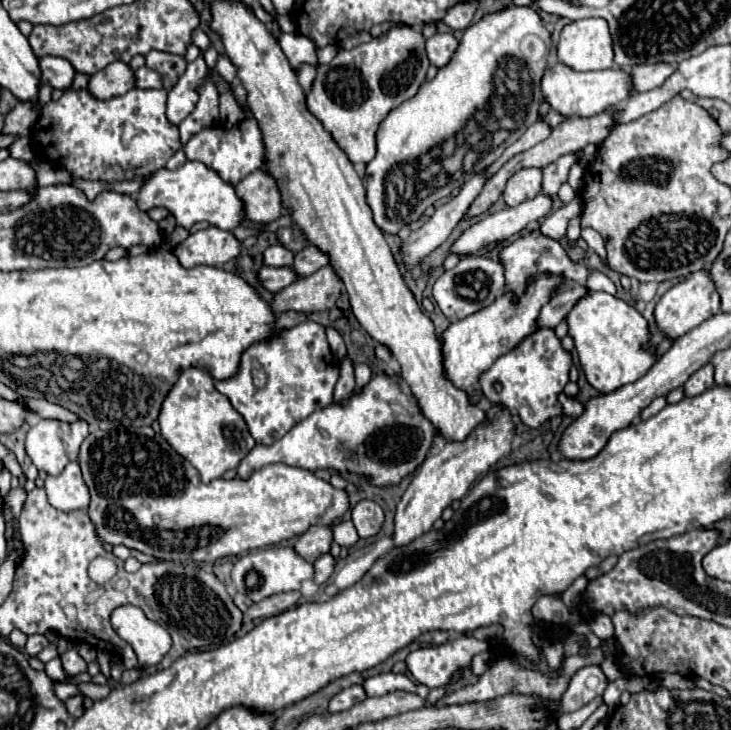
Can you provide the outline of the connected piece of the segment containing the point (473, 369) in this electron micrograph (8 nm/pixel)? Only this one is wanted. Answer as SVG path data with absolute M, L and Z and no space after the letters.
M537 273L537 277L529 277L529 289L525 289L525 297L513 305L505 293L493 301L493 305L487 305L485 309L451 323L441 339L443 345L443 357L445 357L445 371L447 377L463 391L467 391L473 401L479 401L481 391L475 389L475 383L483 371L487 371L503 353L511 351L515 345L519 345L527 335L533 333L533 321L537 321L537 309L557 293L565 277L557 277L557 273Z

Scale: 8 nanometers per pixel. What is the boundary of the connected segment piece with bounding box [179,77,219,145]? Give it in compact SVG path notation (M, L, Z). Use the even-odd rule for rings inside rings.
M207 77L205 85L199 87L199 101L193 113L189 113L181 123L179 123L179 135L181 145L189 141L191 135L199 133L205 127L215 125L219 119L219 93L211 77Z

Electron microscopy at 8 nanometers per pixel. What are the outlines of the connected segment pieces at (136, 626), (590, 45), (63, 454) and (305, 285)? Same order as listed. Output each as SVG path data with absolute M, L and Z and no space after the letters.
M135 605L115 607L111 613L111 625L115 633L133 647L139 659L137 669L123 671L121 683L124 685L137 681L143 668L155 669L171 649L171 635L159 623L149 621Z
M591 17L565 25L557 47L557 57L575 71L613 67L613 39L607 21Z
M39 419L39 423L27 431L27 455L31 457L33 465L39 471L47 475L59 475L69 461L77 459L77 451L87 435L89 435L89 429L85 421L67 425L67 423L53 421L53 419Z
M331 265L321 267L309 277L301 277L293 285L285 287L275 295L275 303L271 309L275 315L281 315L283 311L303 311L303 313L313 313L313 311L329 311L339 295L343 291L341 277L333 273Z

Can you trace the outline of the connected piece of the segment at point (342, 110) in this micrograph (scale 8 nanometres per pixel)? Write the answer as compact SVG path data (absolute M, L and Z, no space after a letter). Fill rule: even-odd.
M395 25L369 43L357 45L351 51L339 51L329 65L317 67L317 79L307 93L307 107L333 135L353 165L369 163L375 157L377 125L389 115L389 109L397 109L401 101L415 97L417 89L425 83L429 69L425 41L419 29Z

